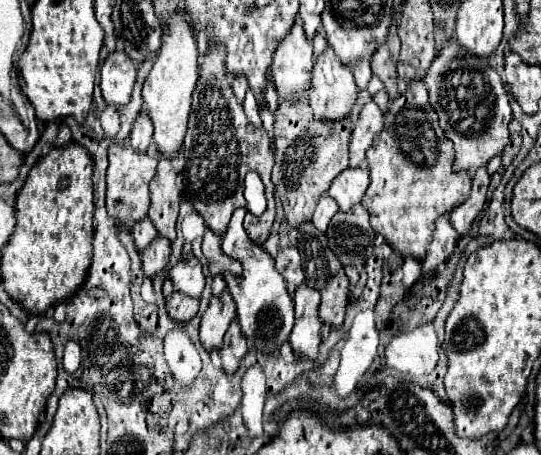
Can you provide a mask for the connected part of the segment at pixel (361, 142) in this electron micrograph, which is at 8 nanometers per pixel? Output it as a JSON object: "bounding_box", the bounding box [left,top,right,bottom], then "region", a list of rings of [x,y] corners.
{"bounding_box":[349,102,383,168],"region":[[[373,102],[365,104],[349,140],[349,166],[359,168],[365,162],[365,150],[373,144],[375,136],[379,136],[381,130],[383,130],[381,110]]]}

